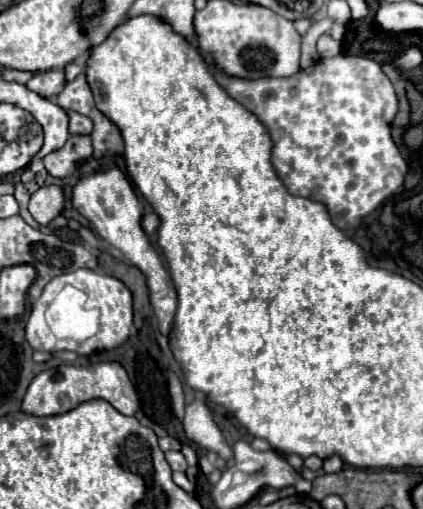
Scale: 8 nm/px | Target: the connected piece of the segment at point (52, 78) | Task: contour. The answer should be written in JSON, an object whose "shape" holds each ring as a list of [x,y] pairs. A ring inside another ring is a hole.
{"shape":[[[48,70],[48,72],[38,72],[34,74],[26,86],[34,92],[38,92],[44,98],[56,98],[64,86],[66,86],[66,76],[62,70]]]}

